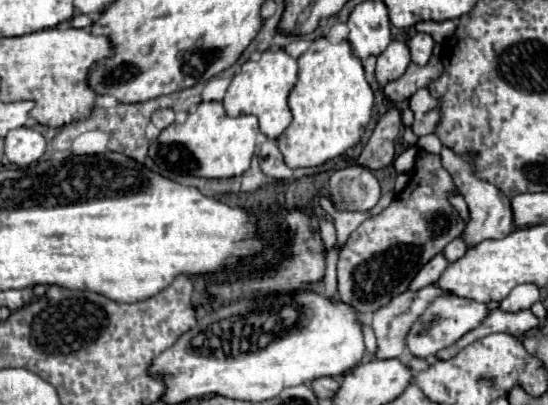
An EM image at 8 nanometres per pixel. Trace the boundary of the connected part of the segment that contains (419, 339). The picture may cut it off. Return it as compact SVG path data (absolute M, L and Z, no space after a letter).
M460 296L436 298L426 308L422 318L412 326L412 330L408 334L408 348L418 358L434 356L438 350L452 346L460 336L464 336L474 326L478 326L478 322L482 322L482 318L486 318L486 314L488 314L486 304L480 304L480 302L474 302L474 300L468 300L468 298L460 298Z

